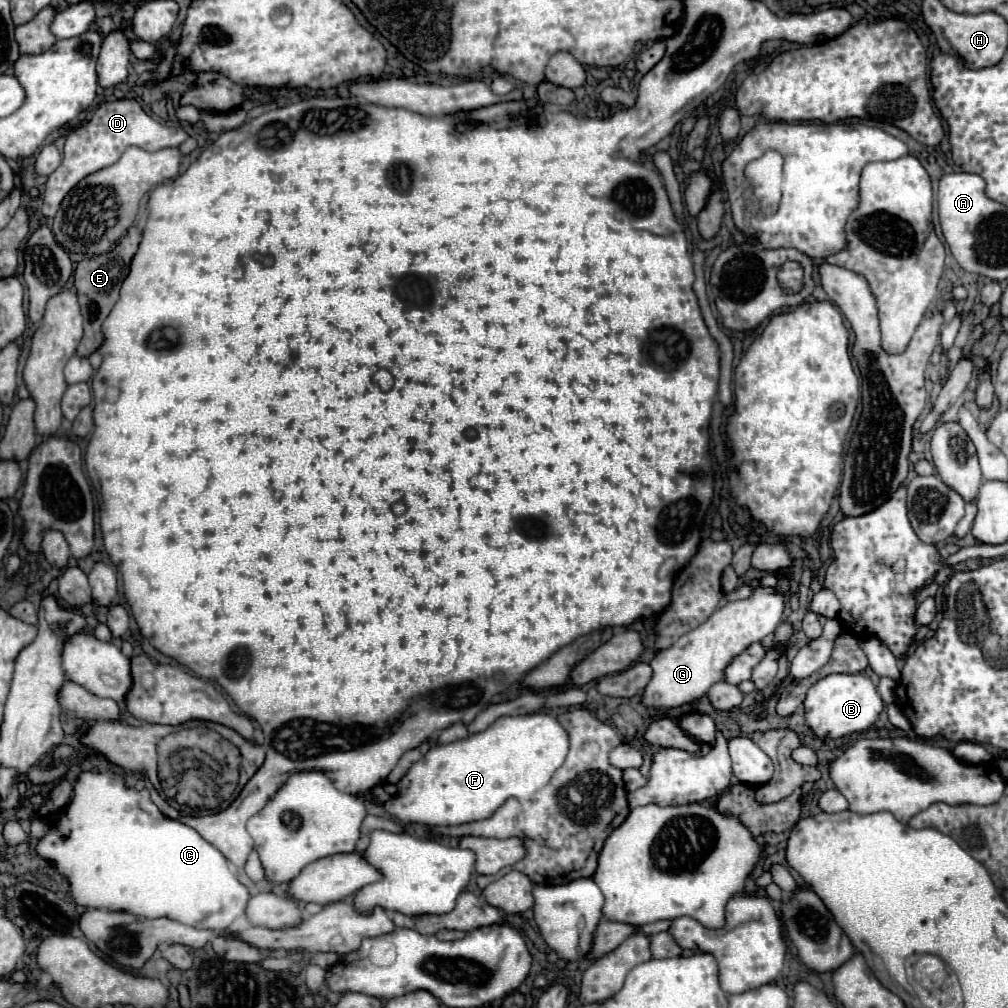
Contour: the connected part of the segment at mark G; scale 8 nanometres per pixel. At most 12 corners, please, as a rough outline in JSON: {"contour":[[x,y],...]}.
{"contour":[[757,587],[653,657],[643,705],[679,707],[775,631],[785,595]]}

